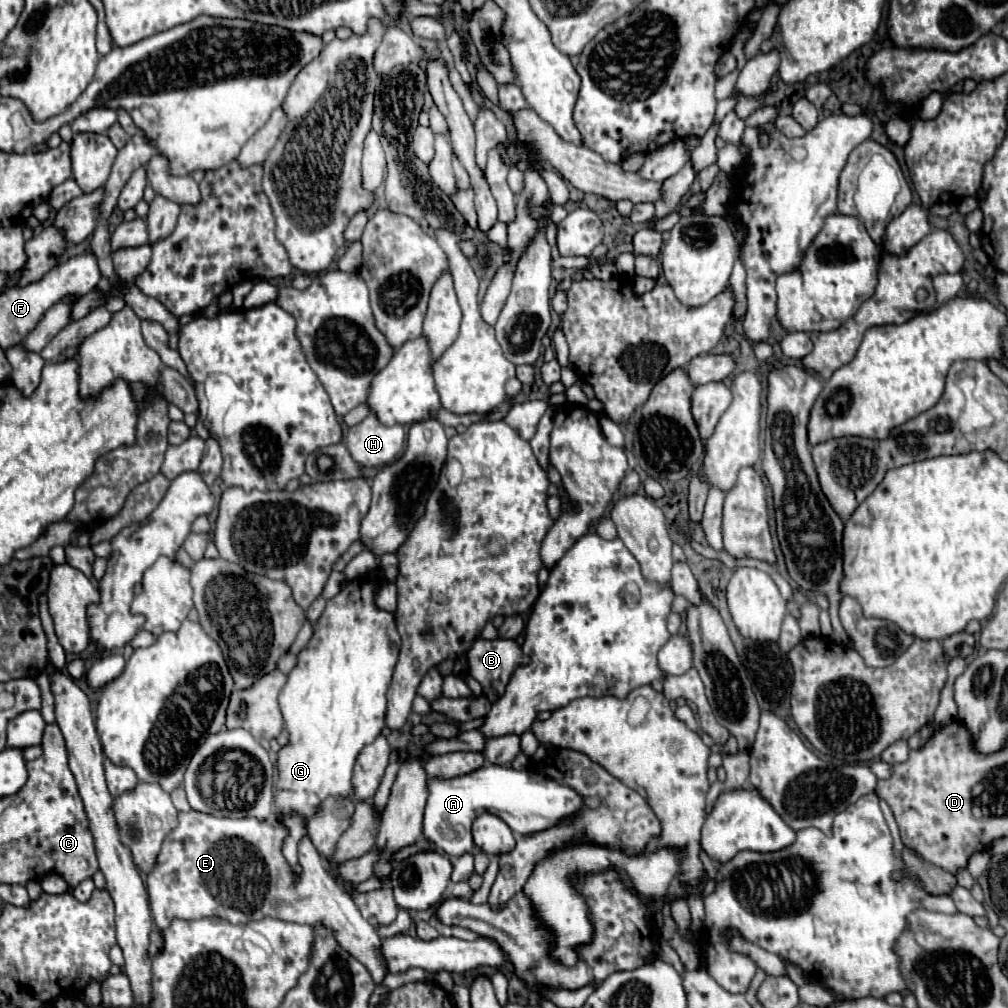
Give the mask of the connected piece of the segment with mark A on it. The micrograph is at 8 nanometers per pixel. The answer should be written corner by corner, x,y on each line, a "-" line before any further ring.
487,764
473,774
465,774
461,778
431,778
429,780
429,798
425,808
425,838
441,848
449,856
461,856
473,850
471,824
483,814
491,812
503,818
513,832
523,832
523,836
531,836
543,830
549,830
561,822
573,820
585,800
573,788
559,784
553,778
547,778
533,770
515,770
511,766

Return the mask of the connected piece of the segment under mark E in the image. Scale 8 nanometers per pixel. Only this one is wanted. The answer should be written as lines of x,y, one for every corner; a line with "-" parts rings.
197,810
181,812
179,826
165,838
163,848
159,852
157,864
147,878
151,914
155,924
163,930
169,926
173,918
205,918
205,916
219,916
233,924
245,924
251,920
261,918
277,918
285,922
299,922
299,924
325,924
333,930
337,942
355,956
361,964
367,966
375,984
381,984
383,978
389,974
389,966
385,956
381,954
381,936
377,934
375,926
371,926
357,910
355,902
333,882
329,872
323,866
321,856
317,854
311,840
305,836
299,844
299,862
303,866
301,880
295,884
289,864
281,854
281,846
285,840
283,828
271,828
271,832
263,832
263,824
247,824
247,818
217,818
213,814
201,814

